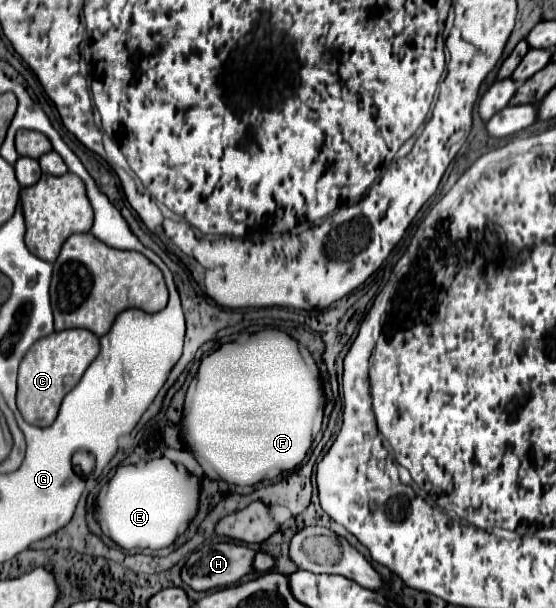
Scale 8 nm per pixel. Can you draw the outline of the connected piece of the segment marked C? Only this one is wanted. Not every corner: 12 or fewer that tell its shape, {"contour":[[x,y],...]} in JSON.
{"contour":[[90,330],[38,340],[18,372],[18,410],[50,426],[100,352]]}

